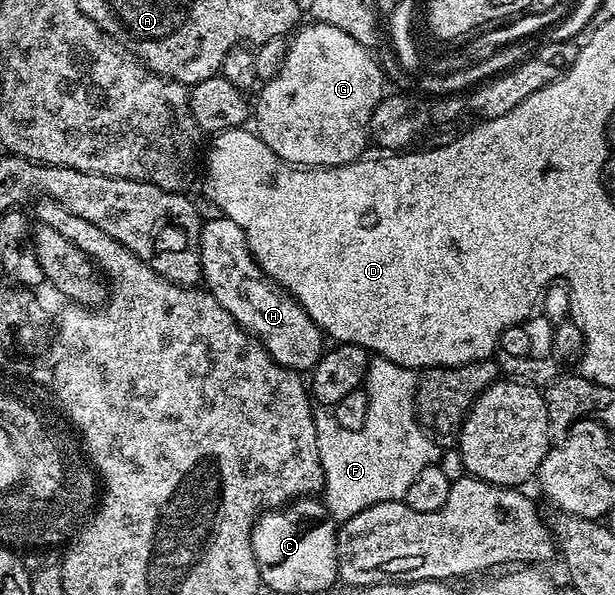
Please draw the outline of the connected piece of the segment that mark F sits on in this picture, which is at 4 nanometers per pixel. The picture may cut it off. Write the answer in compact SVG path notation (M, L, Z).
M375 356L368 363L367 377L363 379L362 388L369 398L365 426L361 426L361 430L339 432L335 436L320 434L317 438L323 467L321 499L337 522L353 518L374 504L402 501L413 478L438 461L435 460L439 456L439 448L434 444L436 441L423 433L415 417L416 383L416 369L389 362L389 358L384 356Z

